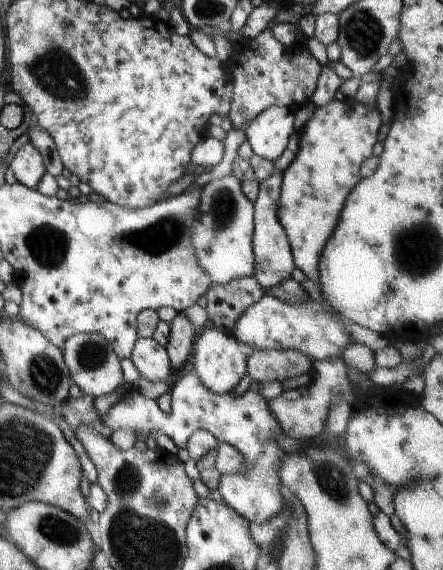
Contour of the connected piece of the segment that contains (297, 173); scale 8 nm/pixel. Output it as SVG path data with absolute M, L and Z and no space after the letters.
M353 97L331 100L317 108L300 131L299 151L282 174L277 216L287 234L295 267L316 284L321 252L337 228L345 200L362 179L362 162L373 155L381 126L377 103L363 104Z

